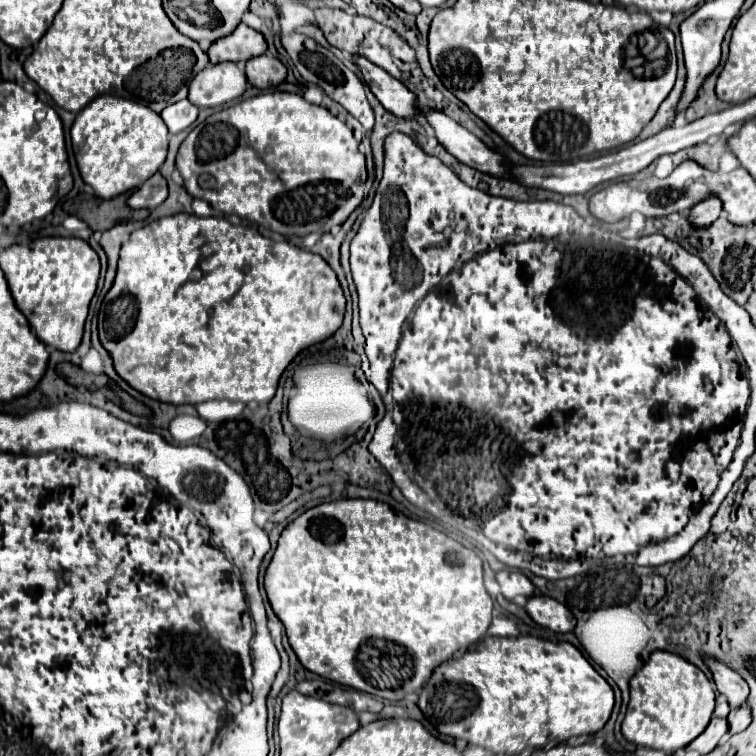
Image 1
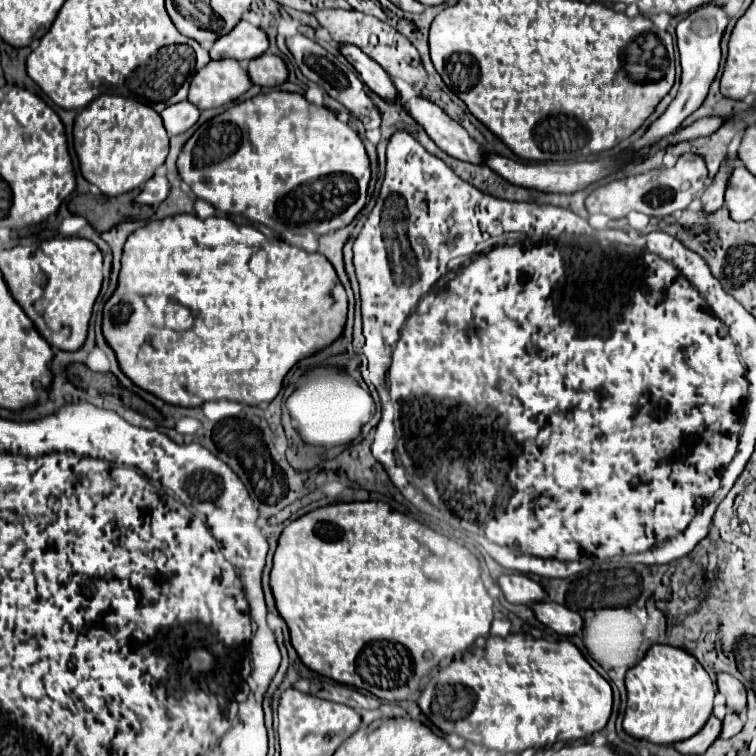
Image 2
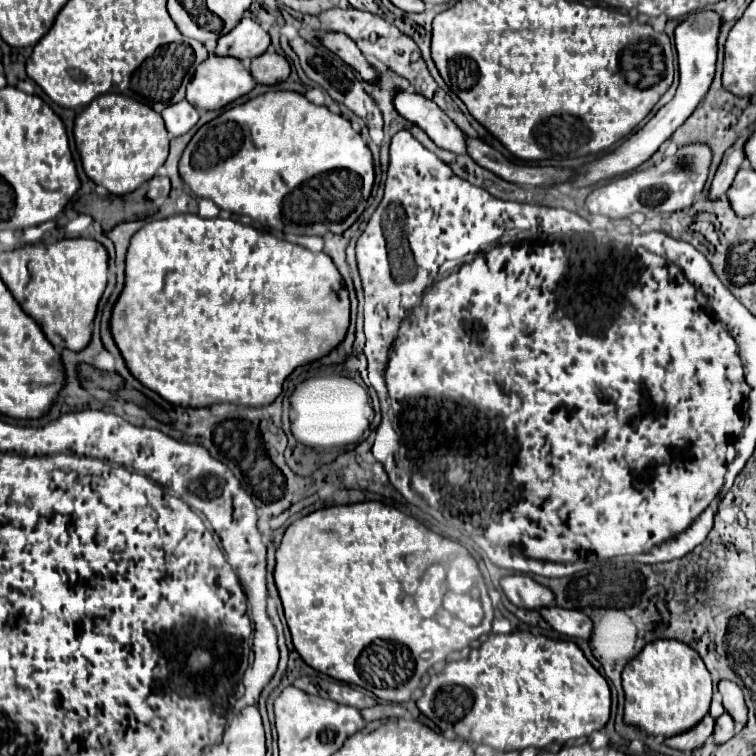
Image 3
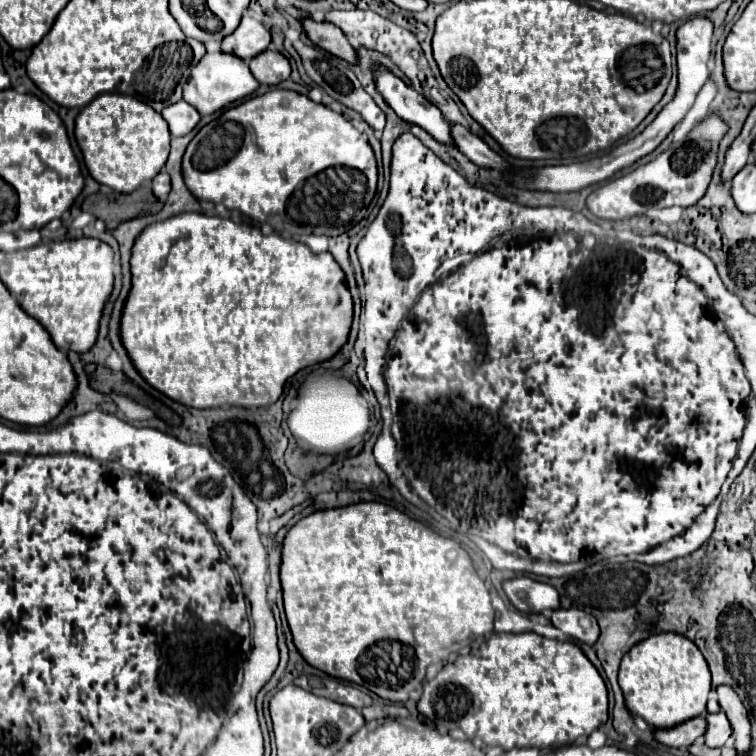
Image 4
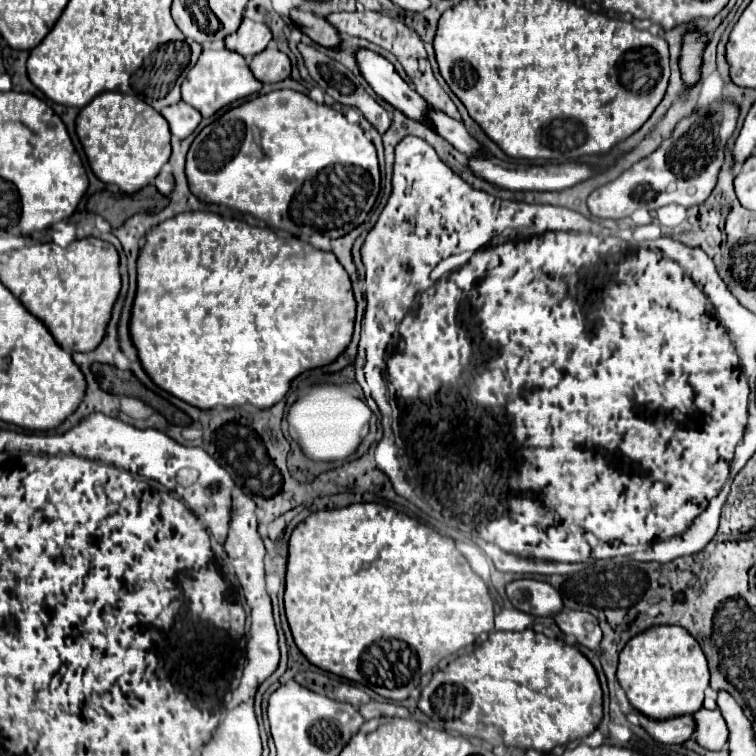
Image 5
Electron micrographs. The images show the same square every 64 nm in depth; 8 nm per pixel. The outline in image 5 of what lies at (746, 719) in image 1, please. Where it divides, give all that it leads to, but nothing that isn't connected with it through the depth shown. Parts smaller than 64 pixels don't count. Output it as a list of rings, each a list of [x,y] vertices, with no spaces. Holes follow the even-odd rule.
[[[700,708],[696,714],[692,714],[696,730],[694,740],[706,748],[706,750],[722,750],[728,740],[728,728],[724,724],[724,718],[718,710],[706,710]]]

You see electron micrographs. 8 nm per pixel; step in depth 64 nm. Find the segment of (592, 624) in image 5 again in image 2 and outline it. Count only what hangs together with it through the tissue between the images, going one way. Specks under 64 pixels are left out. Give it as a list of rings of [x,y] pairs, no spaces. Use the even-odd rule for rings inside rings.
[[[538,602],[532,606],[536,618],[550,630],[554,630],[560,636],[578,636],[584,628],[584,618],[578,612],[572,612],[566,606],[560,606],[556,602]]]

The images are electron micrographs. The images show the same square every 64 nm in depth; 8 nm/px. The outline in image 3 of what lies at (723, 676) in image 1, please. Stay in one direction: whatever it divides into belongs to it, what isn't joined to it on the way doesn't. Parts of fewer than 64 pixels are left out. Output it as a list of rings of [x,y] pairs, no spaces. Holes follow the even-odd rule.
[[[722,680],[718,684],[718,692],[722,694],[722,704],[726,708],[726,712],[732,716],[732,720],[736,722],[738,728],[744,728],[748,718],[748,710],[746,710],[746,704],[744,704],[744,696],[742,696],[742,690],[738,688],[738,684],[734,682],[728,682],[728,680]]]

